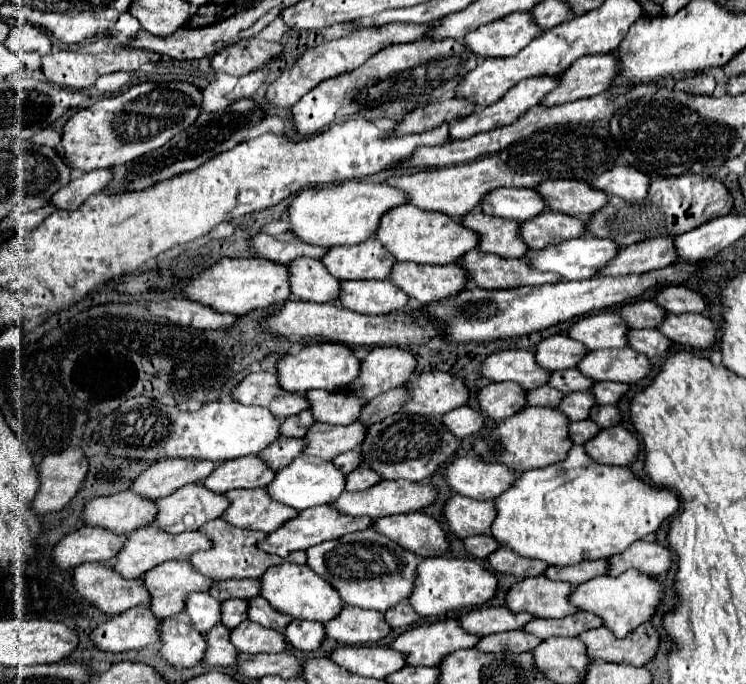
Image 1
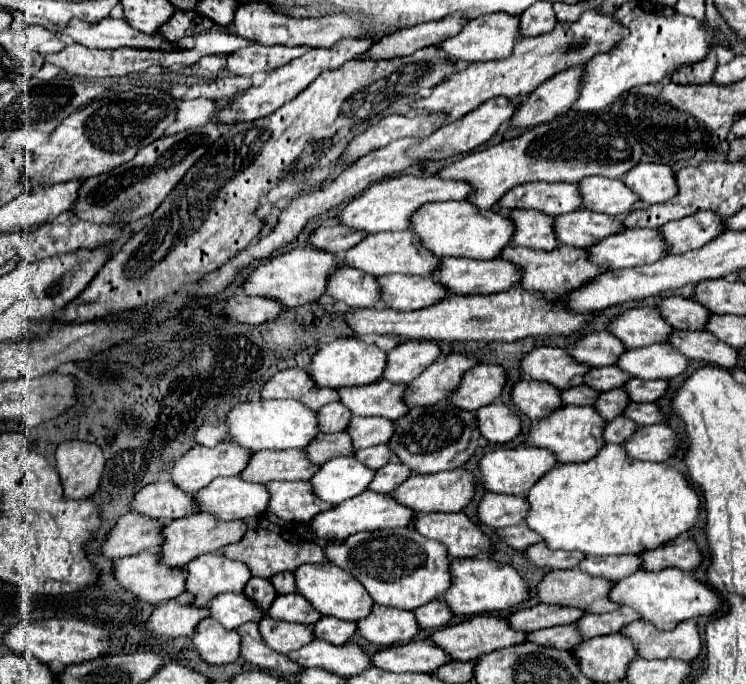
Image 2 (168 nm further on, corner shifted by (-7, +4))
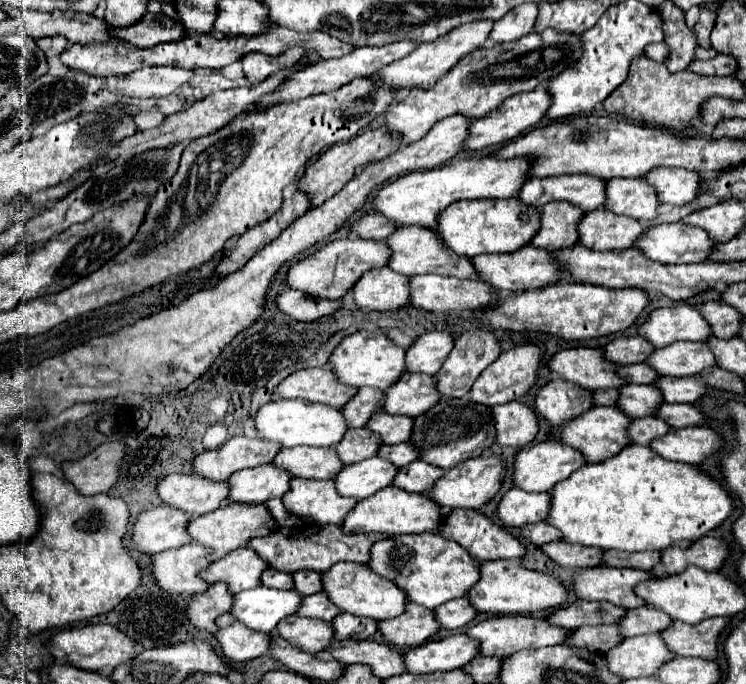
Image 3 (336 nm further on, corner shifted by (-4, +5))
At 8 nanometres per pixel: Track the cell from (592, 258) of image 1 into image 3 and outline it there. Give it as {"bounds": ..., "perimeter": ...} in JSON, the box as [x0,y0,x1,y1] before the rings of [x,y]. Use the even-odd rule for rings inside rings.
{"bounds":[633,222,715,264],"perimeter":[[[679,222],[653,226],[633,242],[633,248],[643,252],[645,258],[661,264],[703,262],[713,246],[715,242],[711,242],[701,228],[689,228]]]}

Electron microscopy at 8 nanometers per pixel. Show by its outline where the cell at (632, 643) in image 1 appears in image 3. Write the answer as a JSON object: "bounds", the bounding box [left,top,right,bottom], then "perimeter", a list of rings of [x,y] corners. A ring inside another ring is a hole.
{"bounds":[659,618,727,660],"perimeter":[[[709,618],[693,626],[673,622],[669,628],[661,630],[659,636],[665,640],[669,652],[675,656],[713,660],[717,656],[717,636],[725,628],[725,624],[727,618]]]}

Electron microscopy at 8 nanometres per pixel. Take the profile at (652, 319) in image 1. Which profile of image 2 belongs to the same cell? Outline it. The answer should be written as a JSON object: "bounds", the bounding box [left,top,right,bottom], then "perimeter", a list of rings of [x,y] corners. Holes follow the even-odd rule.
{"bounds":[658,297,712,331],"perimeter":[[[668,297],[658,305],[658,309],[672,327],[684,331],[704,331],[712,315],[712,311],[698,301],[684,297]]]}

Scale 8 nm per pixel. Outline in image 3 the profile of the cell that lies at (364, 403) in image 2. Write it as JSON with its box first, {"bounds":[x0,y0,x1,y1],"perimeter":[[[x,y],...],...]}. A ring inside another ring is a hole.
{"bounds":[381,372,439,416],"perimeter":[[[405,372],[395,384],[385,390],[385,398],[381,410],[387,414],[403,414],[403,416],[419,416],[427,412],[439,400],[435,390],[435,378],[425,374],[409,374]]]}

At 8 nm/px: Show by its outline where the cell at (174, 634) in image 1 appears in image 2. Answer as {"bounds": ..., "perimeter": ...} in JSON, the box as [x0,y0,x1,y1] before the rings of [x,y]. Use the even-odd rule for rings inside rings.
{"bounds":[192,617,240,665],"perimeter":[[[212,617],[198,623],[192,641],[206,663],[222,665],[240,657],[240,635],[224,629],[218,621],[212,621]]]}

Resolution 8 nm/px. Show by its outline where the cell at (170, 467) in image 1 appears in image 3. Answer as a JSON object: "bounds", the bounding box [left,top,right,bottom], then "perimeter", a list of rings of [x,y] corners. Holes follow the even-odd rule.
{"bounds":[193,436,279,482],"perimeter":[[[235,436],[221,448],[205,450],[195,456],[193,472],[213,482],[225,482],[237,470],[269,464],[273,454],[279,450],[279,444],[269,444],[267,440],[247,440],[245,436]]]}

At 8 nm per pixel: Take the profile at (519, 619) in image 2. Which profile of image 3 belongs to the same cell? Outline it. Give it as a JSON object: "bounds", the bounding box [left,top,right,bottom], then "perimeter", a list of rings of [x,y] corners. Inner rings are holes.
{"bounds":[547,600,625,630],"perimeter":[[[577,600],[565,608],[557,608],[553,614],[547,616],[549,624],[573,630],[581,626],[595,626],[595,624],[613,624],[625,614],[625,608],[617,608],[609,602],[585,602]]]}

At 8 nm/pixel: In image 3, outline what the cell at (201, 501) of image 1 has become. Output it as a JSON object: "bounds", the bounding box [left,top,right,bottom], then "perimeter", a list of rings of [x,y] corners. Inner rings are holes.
{"bounds":[227,464,289,504],"perimeter":[[[273,464],[239,470],[229,476],[227,502],[263,504],[271,498],[281,498],[289,490],[289,474]]]}

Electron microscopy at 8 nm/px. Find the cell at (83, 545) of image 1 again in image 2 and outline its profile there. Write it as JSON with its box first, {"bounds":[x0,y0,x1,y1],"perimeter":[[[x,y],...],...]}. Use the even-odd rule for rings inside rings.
{"bounds":[100,511,164,559],"perimeter":[[[130,511],[122,515],[116,527],[108,533],[108,539],[100,547],[100,553],[108,559],[120,559],[128,555],[138,555],[142,551],[158,551],[164,543],[160,529],[160,521]]]}

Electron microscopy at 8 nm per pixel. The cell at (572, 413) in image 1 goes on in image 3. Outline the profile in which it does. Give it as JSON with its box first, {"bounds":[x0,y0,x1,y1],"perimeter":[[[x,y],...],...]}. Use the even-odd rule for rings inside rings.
{"bounds":[617,384,661,418],"perimeter":[[[625,384],[619,388],[619,400],[617,400],[617,408],[629,416],[629,418],[637,418],[637,416],[651,416],[653,408],[657,408],[657,404],[661,404],[661,394],[657,394],[657,388],[653,386],[643,386],[643,384]]]}

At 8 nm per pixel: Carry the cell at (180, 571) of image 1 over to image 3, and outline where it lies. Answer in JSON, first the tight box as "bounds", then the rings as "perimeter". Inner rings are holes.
{"bounds":[199,548,267,594],"perimeter":[[[237,548],[227,556],[211,562],[199,576],[209,582],[225,582],[229,588],[235,588],[235,594],[241,590],[257,588],[261,584],[261,572],[267,564],[251,550],[251,548]]]}

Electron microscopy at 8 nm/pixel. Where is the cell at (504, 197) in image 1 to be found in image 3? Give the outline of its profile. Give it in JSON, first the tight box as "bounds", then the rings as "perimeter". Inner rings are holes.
{"bounds":[517,174,605,212],"perimeter":[[[573,174],[555,178],[531,178],[527,180],[517,196],[523,204],[545,206],[549,202],[569,202],[583,212],[597,210],[605,202],[605,182],[599,178]]]}

